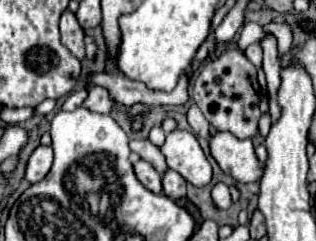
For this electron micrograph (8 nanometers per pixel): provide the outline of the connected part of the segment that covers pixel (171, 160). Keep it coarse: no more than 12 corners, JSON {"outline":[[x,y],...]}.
{"outline":[[171,131],[161,153],[191,185],[211,181],[193,133]]}

